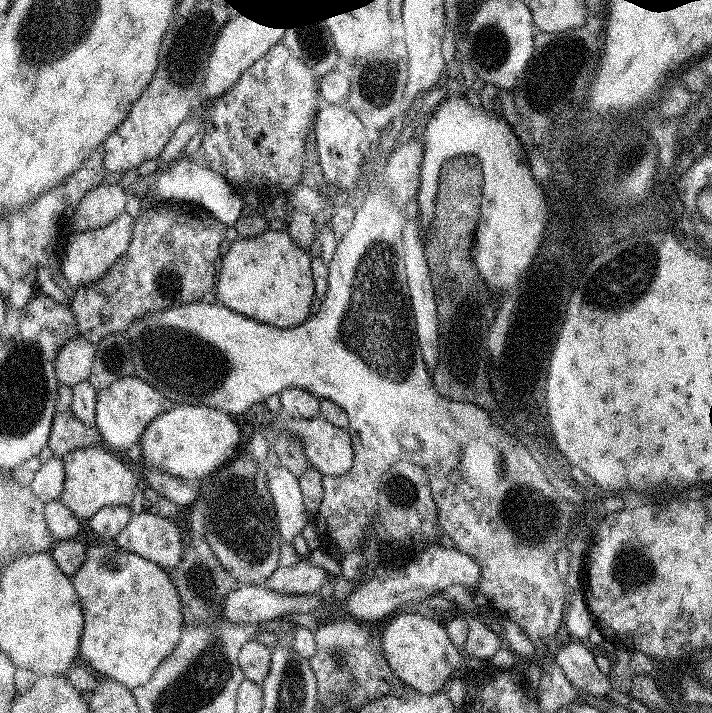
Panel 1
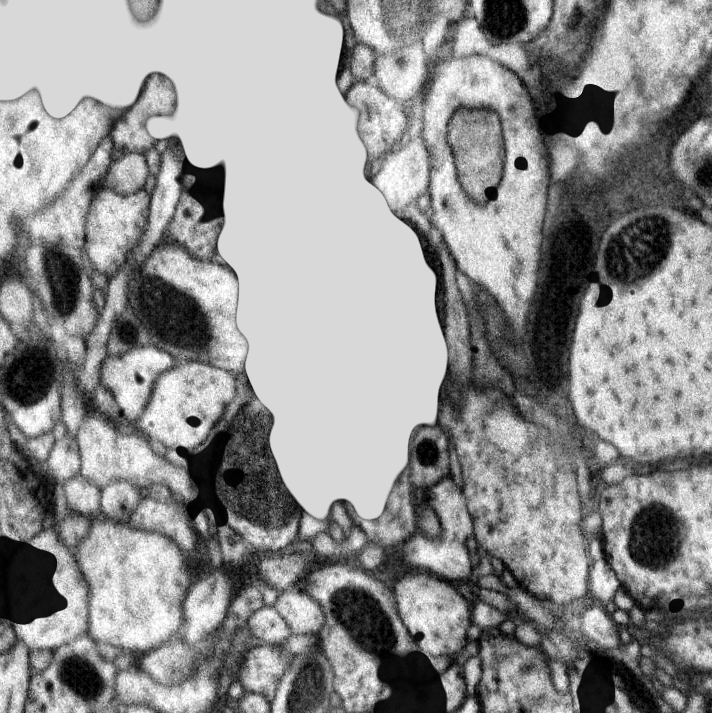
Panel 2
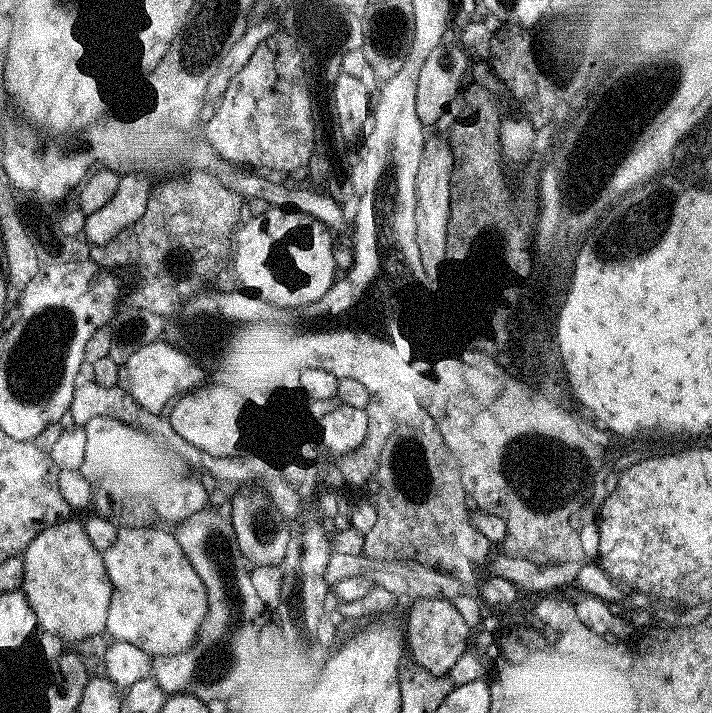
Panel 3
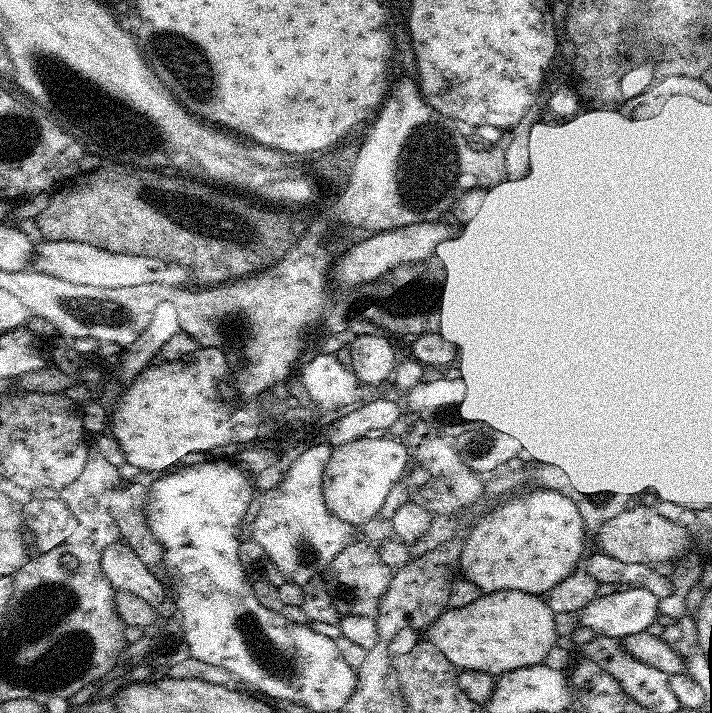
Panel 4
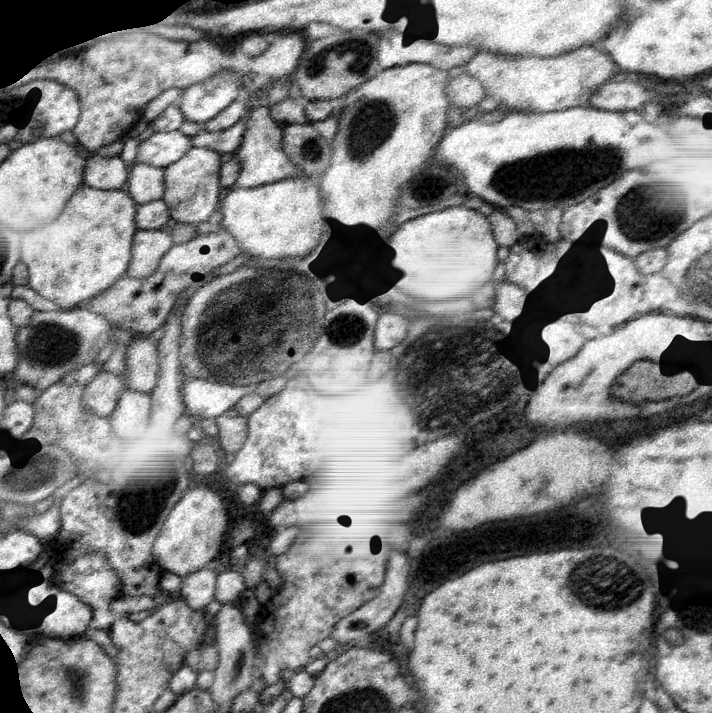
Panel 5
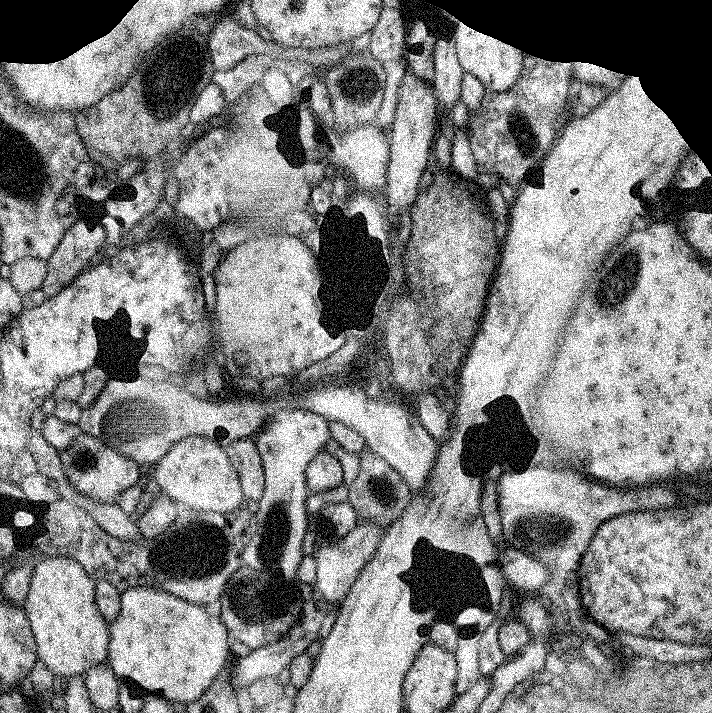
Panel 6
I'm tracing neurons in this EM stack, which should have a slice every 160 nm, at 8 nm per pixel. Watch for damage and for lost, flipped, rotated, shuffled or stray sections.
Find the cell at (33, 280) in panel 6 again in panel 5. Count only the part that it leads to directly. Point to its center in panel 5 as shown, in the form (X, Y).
(464, 92)

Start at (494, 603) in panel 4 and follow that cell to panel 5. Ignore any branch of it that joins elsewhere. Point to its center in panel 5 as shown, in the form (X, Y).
(30, 188)

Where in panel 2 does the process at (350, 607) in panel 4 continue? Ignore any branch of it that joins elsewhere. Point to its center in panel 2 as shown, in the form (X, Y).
(107, 456)

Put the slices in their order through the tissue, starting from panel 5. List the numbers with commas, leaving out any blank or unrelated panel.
5, 2, 1, 3, 4, 6

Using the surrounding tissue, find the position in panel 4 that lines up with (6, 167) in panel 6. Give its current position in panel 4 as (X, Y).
(32, 639)

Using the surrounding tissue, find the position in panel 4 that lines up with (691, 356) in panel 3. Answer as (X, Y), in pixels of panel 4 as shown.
(317, 20)

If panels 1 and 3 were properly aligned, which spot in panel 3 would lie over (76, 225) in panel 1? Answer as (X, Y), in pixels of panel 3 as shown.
(95, 203)

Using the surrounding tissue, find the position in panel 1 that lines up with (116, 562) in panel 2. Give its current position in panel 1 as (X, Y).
(99, 597)

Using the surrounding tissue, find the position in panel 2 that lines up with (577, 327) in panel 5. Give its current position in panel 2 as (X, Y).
(400, 172)

